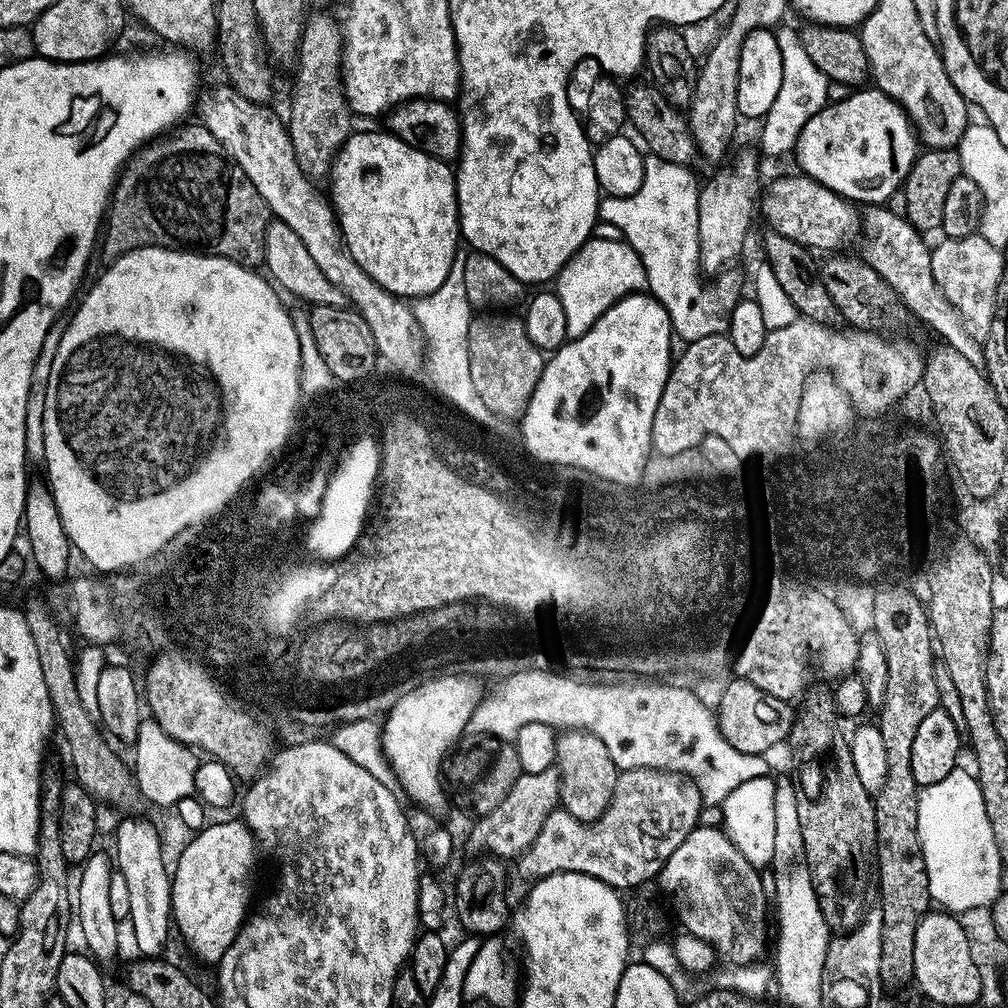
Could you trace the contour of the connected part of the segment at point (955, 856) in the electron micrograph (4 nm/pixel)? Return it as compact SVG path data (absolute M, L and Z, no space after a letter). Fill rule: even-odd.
M957 766L942 782L919 789L917 802L918 838L925 855L931 899L953 914L972 912L975 908L991 909L1002 891L1002 867L975 775Z

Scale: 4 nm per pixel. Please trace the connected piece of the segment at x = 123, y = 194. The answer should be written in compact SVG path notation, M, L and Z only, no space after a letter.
M185 123L169 131L163 138L145 143L124 165L116 187L112 190L102 225L102 243L98 248L98 256L104 262L117 260L139 248L179 248L209 256L225 256L243 268L256 270L263 265L264 239L270 219L266 202L262 194L258 194L254 182L246 178L242 166L232 161L214 134L210 134L203 123L195 123Z

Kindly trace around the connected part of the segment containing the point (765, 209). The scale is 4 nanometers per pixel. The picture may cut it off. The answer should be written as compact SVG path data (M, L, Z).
M795 174L796 176L780 176L777 180L772 180L769 184L765 183L763 185L762 191L758 196L758 212L759 215L764 215L764 220L768 223L767 227L771 229L773 232L777 232L778 234L782 234L786 238L790 238L794 242L798 242L803 248L807 248L809 250L817 250L816 248L832 248L828 250L840 250L844 243L847 242L848 239L851 238L852 235L857 235L858 229L862 224L862 216L858 211L857 205L853 203L851 200L845 200L844 197L840 196L834 190L830 190L826 186L822 186L817 182L814 178L810 178L809 176L803 174Z

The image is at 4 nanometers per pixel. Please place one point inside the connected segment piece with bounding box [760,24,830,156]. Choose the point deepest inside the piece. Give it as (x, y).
(804, 89)

